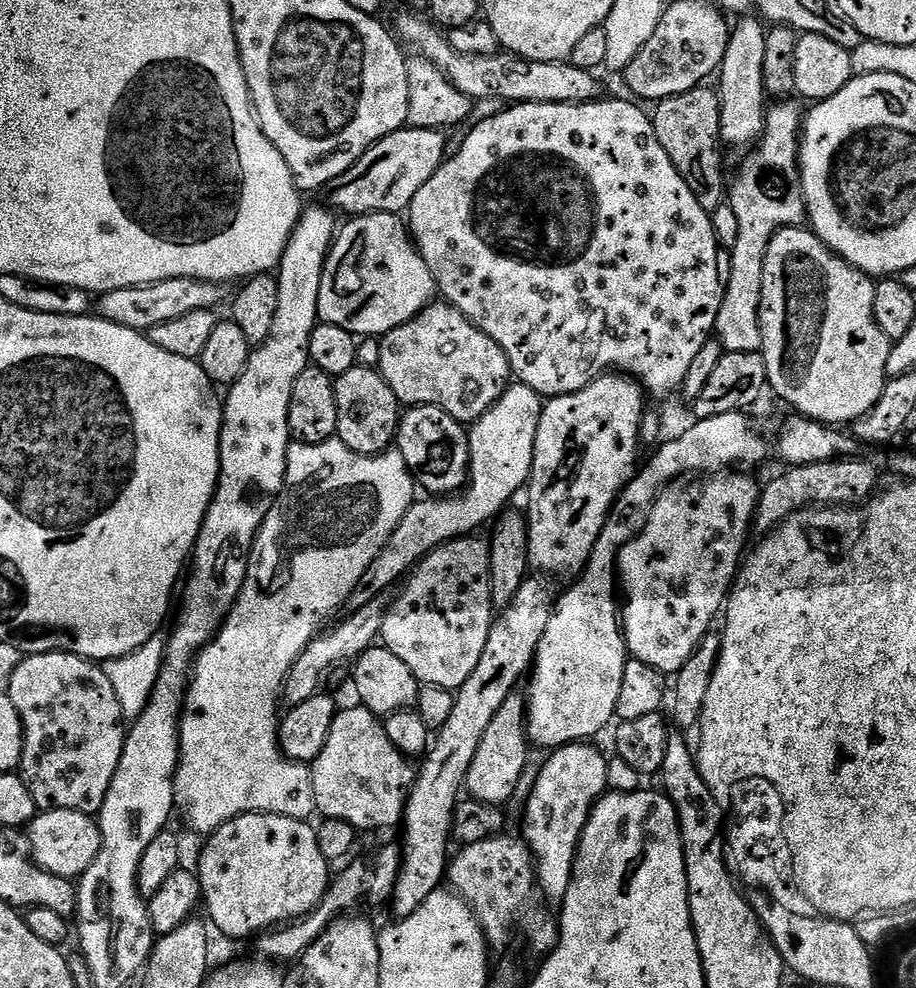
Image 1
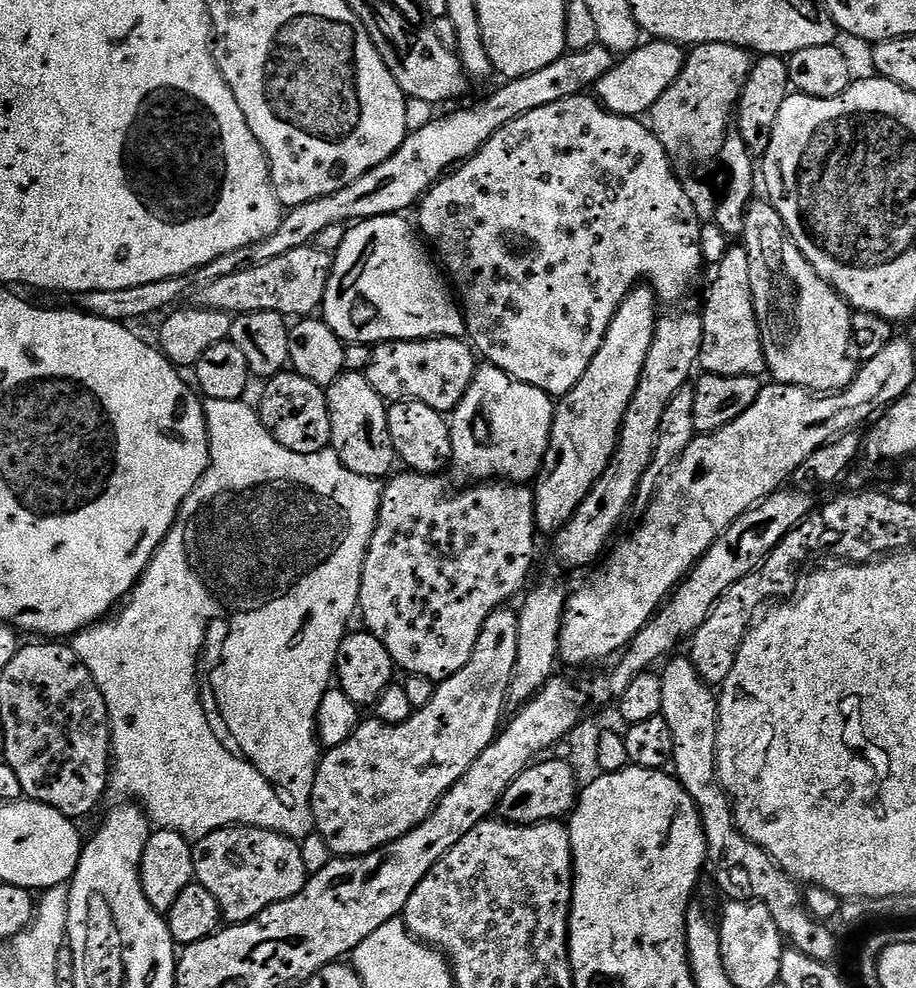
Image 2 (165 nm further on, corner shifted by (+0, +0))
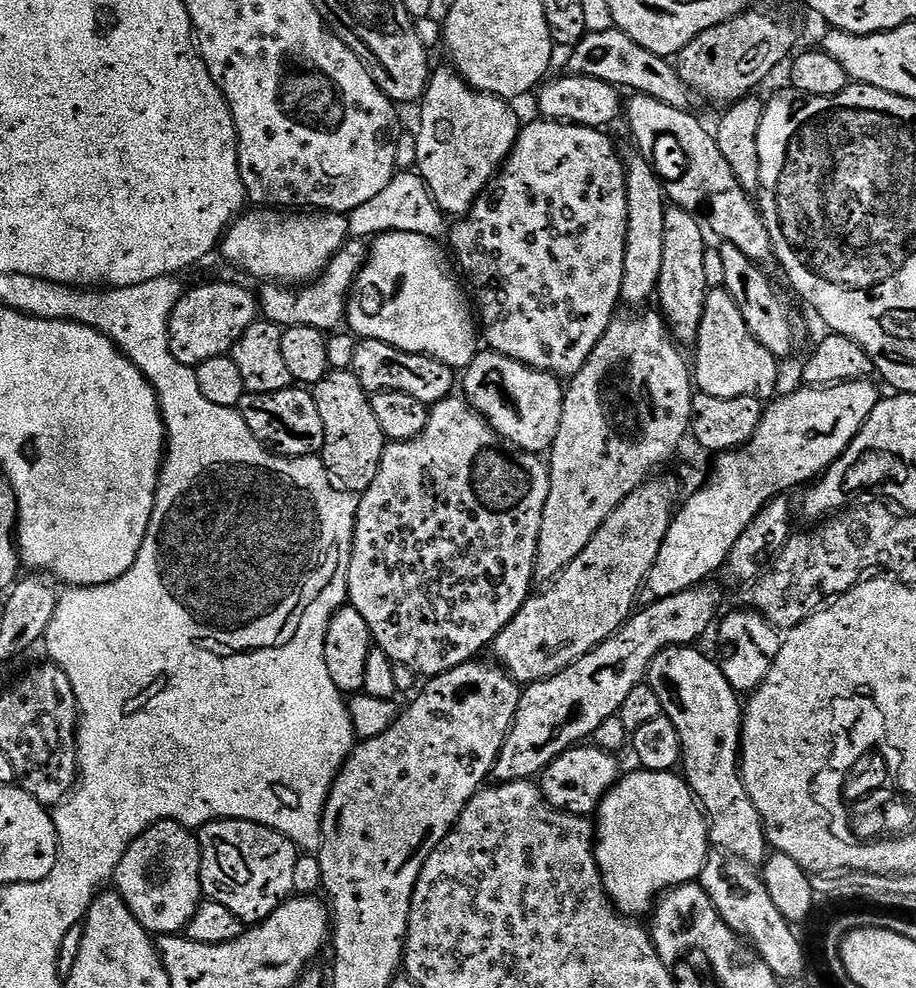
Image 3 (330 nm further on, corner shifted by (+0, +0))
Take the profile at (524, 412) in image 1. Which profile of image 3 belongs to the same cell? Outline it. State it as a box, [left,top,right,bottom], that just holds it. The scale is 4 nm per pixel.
[462,350,565,454]

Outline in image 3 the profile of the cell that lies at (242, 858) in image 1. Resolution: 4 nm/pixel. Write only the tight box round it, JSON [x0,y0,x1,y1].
[198,820,298,926]

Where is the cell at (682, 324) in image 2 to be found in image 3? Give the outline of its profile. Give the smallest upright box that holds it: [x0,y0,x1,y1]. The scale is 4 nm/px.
[656,206,709,345]

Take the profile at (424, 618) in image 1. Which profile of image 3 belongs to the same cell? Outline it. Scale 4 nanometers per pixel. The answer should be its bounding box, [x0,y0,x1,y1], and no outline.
[348,394,550,678]

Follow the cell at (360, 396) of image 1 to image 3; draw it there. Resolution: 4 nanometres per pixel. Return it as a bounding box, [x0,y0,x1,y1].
[311,371,386,494]

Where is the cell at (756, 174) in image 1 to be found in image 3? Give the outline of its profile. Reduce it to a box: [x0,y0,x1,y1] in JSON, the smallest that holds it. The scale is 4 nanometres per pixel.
[694,288,780,402]

